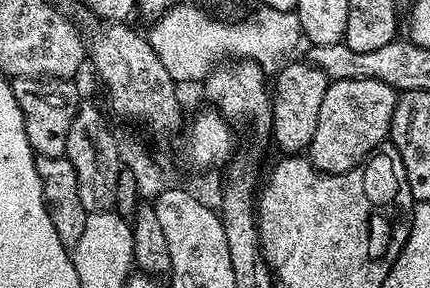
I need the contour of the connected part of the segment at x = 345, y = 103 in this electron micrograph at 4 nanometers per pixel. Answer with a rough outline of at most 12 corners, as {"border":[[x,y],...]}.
{"border":[[329,81],[306,151],[344,174],[385,145],[397,90]]}

